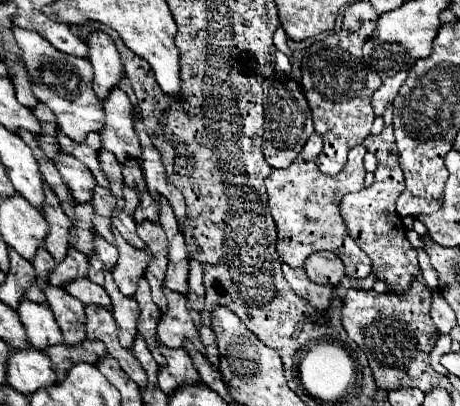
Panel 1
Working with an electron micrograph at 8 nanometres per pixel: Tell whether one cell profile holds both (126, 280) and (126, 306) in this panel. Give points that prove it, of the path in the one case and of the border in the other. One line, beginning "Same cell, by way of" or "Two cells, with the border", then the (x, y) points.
Two cells, with the border (111, 270), (114, 282), (116, 283), (116, 288), (119, 288), (119, 291), (123, 293), (124, 296), (134, 297)

